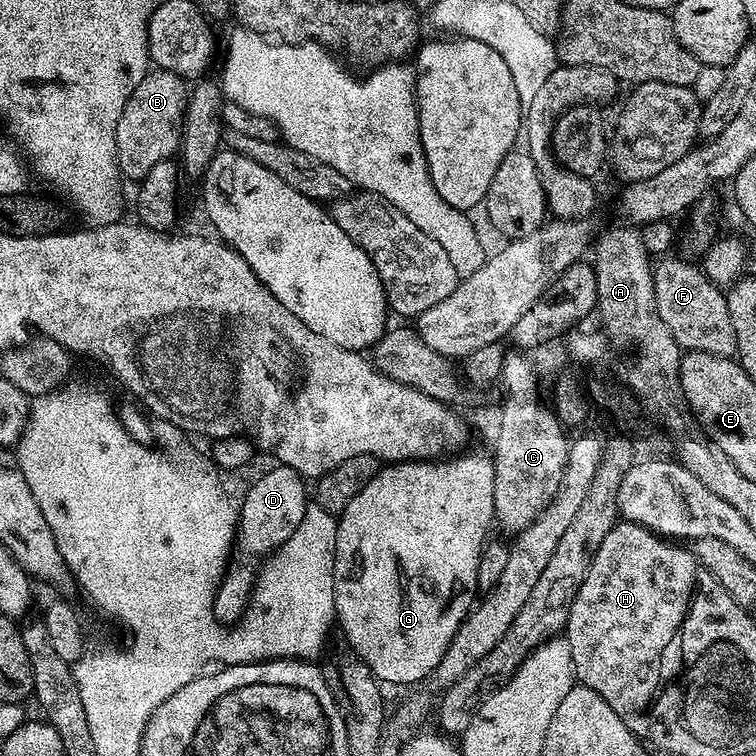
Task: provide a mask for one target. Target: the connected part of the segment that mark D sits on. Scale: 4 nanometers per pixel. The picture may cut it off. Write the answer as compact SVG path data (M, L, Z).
M281 464L273 465L272 470L262 475L246 492L243 502L240 502L237 515L236 552L250 560L256 556L266 558L285 544L294 530L298 528L305 512L310 507L310 498L306 496L305 479L297 474L292 467Z

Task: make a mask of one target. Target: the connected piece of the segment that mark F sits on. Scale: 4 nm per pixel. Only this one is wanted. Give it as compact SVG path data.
M664 260L652 273L654 302L666 330L674 334L681 349L715 356L736 356L736 331L731 325L728 297L708 281L699 267L684 260Z

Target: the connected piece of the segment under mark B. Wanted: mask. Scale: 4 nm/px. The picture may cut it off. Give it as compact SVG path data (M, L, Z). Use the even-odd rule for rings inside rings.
M150 70L134 86L134 94L130 94L130 102L126 102L122 118L118 118L116 131L116 167L121 177L129 176L133 182L139 182L158 162L171 160L179 153L188 93L185 77L163 70Z

